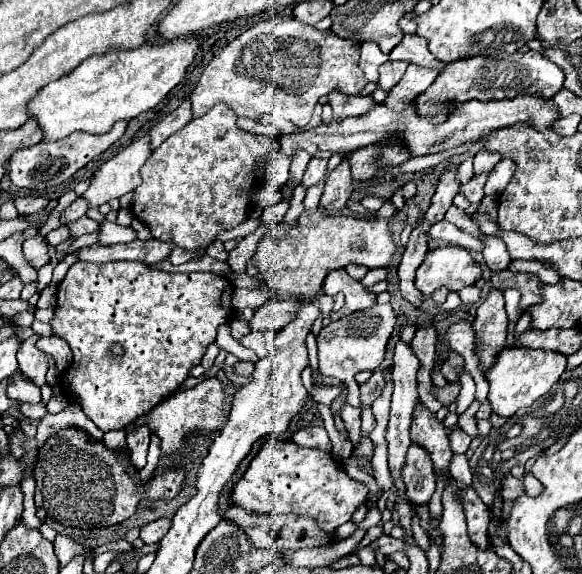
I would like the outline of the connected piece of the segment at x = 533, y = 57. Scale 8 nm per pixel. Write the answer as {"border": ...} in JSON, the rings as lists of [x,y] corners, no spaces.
{"border":[[[515,52],[515,54],[491,54],[491,56],[467,56],[447,64],[435,82],[415,98],[415,110],[419,116],[429,116],[435,124],[441,124],[449,116],[449,104],[461,104],[469,100],[503,100],[507,96],[521,96],[521,94],[535,94],[543,92],[543,96],[555,96],[565,82],[563,70],[547,60],[539,52]]]}

